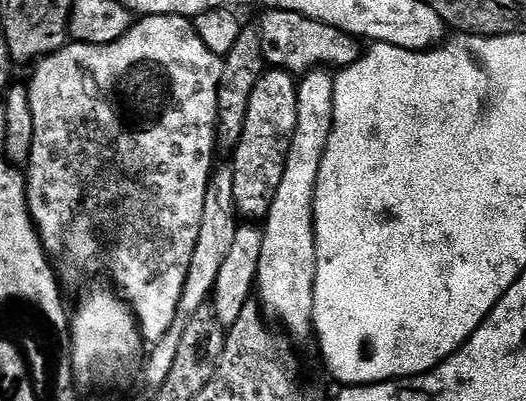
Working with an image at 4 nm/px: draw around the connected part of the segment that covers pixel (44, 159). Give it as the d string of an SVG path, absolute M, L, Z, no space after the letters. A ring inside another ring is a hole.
M144 16L134 23L128 30L128 34L124 34L124 38L120 38L116 42L108 42L107 44L76 44L67 43L66 47L54 52L51 56L44 56L41 60L33 65L34 73L28 79L28 87L30 89L30 106L32 108L32 154L30 155L30 163L25 165L24 179L26 181L26 201L30 207L30 218L34 222L34 227L38 230L38 237L42 240L42 247L46 249L46 255L51 261L63 264L70 272L102 272L106 271L110 275L109 283L115 289L120 290L123 300L130 306L130 311L138 319L138 330L142 334L143 341L155 342L168 333L169 328L173 324L173 320L177 318L177 306L180 303L180 296L184 291L184 282L188 277L188 268L191 265L192 252L196 247L196 238L199 235L200 218L203 217L203 207L205 192L208 190L211 173L216 168L214 156L216 157L216 141L214 139L214 129L218 125L218 111L216 110L216 94L220 86L220 74L222 73L223 57L212 54L212 50L208 50L208 46L204 46L204 42L200 42L200 34L196 34L193 19L185 16Z

